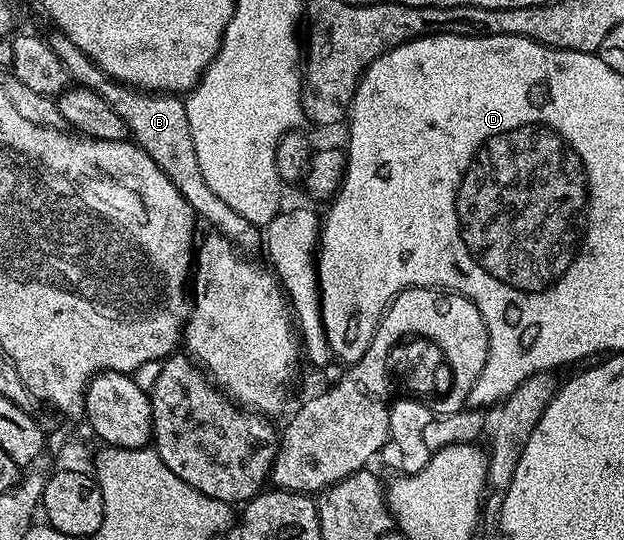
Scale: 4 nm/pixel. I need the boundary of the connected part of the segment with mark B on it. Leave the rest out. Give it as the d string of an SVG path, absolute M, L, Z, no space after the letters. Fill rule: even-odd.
M53 29L50 32L50 35L47 35L49 47L55 53L55 57L63 61L63 69L67 69L70 80L99 93L99 97L103 97L103 101L111 104L115 113L123 117L126 132L131 136L132 142L142 147L147 157L151 157L151 161L155 161L155 165L159 165L159 169L167 173L171 183L179 189L179 193L183 193L183 197L191 205L194 216L201 218L202 215L213 226L210 228L216 234L230 239L242 252L253 253L249 251L255 250L256 247L258 250L263 243L262 228L256 227L245 217L239 217L239 213L235 213L231 205L226 205L219 197L215 197L215 193L211 193L211 185L203 181L199 157L195 157L195 141L191 141L191 125L187 125L184 98L173 93L142 91L140 87L120 83L106 71L99 69L97 63L91 61L91 57L87 57L87 53L83 53L83 49L79 49L79 45L75 45L75 41L67 38L62 31Z

